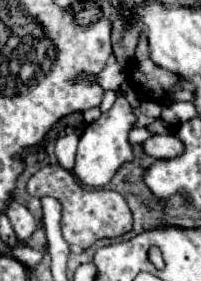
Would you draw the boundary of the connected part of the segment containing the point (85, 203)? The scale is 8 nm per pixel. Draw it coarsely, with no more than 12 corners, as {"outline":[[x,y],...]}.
{"outline":[[57,164],[27,182],[29,195],[61,200],[73,254],[133,226],[113,190],[91,190]]}

